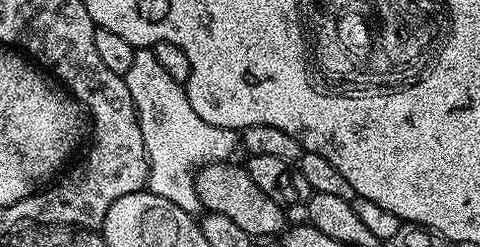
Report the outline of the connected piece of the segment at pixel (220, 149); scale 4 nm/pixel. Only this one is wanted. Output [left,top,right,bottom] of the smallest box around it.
[123,48,238,215]

